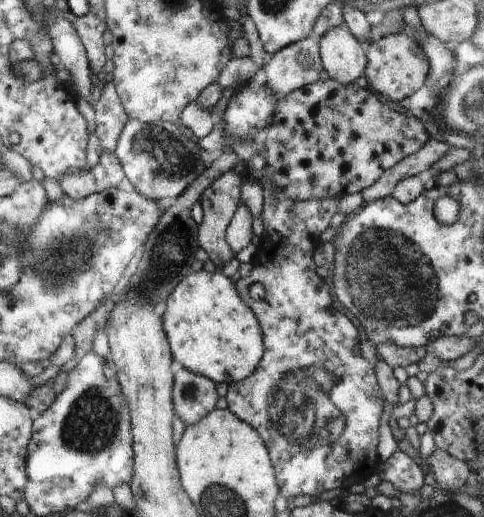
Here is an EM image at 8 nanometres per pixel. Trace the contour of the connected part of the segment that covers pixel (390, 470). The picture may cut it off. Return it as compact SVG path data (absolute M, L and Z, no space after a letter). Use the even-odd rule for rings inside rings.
M397 450L387 461L384 480L391 482L401 492L418 490L424 485L424 472L413 458Z

